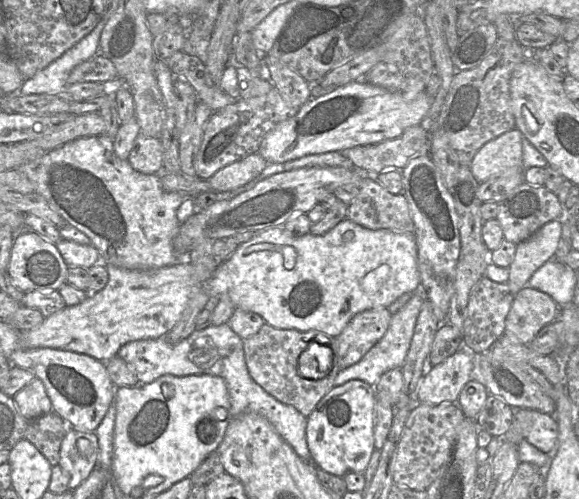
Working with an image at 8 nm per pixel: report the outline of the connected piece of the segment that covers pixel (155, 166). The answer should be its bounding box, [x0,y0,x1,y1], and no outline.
[128,129,163,174]

